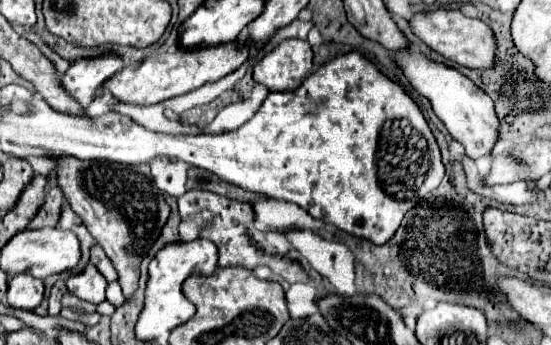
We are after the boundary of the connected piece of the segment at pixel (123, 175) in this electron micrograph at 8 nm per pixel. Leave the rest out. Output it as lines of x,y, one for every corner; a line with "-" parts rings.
53,157
55,169
57,169
57,185
61,187
65,199
69,201
71,209
83,219
85,227
93,235
93,239
103,247
103,251
113,261
119,283
123,287
123,295
131,297
131,293
137,289
139,279
139,263
151,249
153,241
159,237
163,225
169,217
169,205
163,197
163,193
155,187
151,179
149,165
119,165
109,161
79,161
77,157

